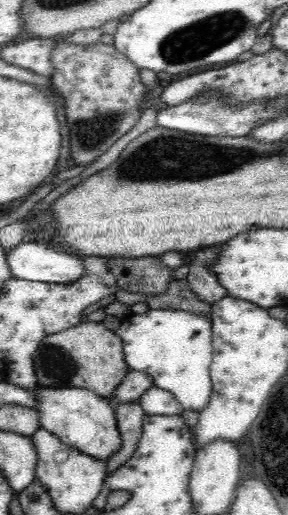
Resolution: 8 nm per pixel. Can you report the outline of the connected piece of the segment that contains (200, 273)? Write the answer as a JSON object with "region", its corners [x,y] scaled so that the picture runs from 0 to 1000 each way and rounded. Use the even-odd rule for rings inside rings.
{"region":[[[764,480],[708,483],[701,491],[681,495],[681,503],[667,499],[660,530],[653,530],[653,542],[646,542],[660,550],[660,561],[694,577],[694,584],[729,588],[729,592],[792,577],[792,565],[764,553],[757,538],[743,538],[729,530],[736,507],[750,507],[757,499],[764,499]]]}

